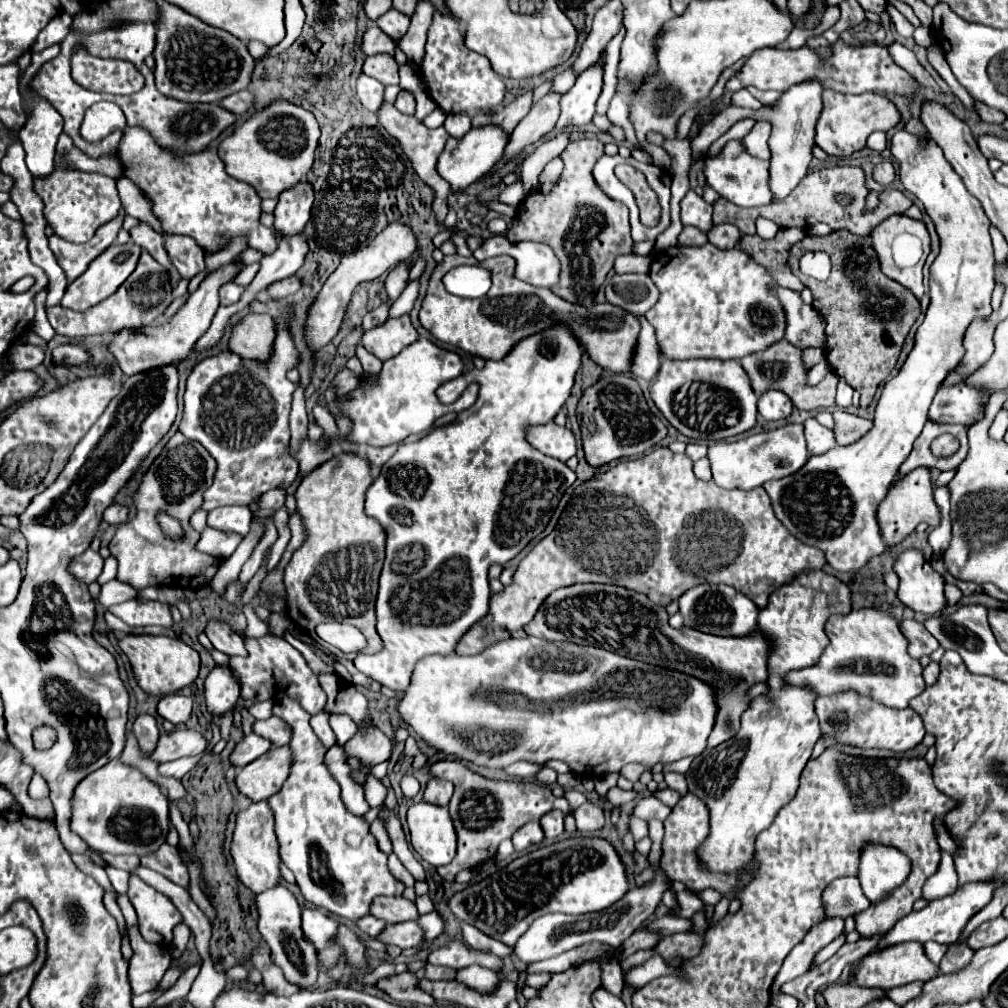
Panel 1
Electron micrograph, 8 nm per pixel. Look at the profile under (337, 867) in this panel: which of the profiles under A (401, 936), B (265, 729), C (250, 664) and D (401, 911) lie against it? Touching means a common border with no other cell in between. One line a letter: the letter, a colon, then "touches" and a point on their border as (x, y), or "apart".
A: apart
B: touches (285, 723)
C: touches (297, 701)
D: touches (381, 895)

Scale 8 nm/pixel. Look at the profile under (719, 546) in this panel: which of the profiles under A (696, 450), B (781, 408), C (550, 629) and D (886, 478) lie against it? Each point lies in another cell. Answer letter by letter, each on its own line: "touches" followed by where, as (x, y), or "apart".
A: touches (689, 456)
B: apart
C: touches (626, 588)
D: touches (787, 529)

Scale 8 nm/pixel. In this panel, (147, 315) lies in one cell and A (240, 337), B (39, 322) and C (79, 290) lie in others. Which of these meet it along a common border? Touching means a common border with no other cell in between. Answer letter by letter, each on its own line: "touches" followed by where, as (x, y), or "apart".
A: apart
B: touches (49, 321)
C: touches (106, 297)

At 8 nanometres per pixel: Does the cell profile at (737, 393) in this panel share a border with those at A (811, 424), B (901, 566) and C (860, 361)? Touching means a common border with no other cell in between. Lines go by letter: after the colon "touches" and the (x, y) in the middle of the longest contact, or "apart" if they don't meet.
A: apart
B: apart
C: apart

